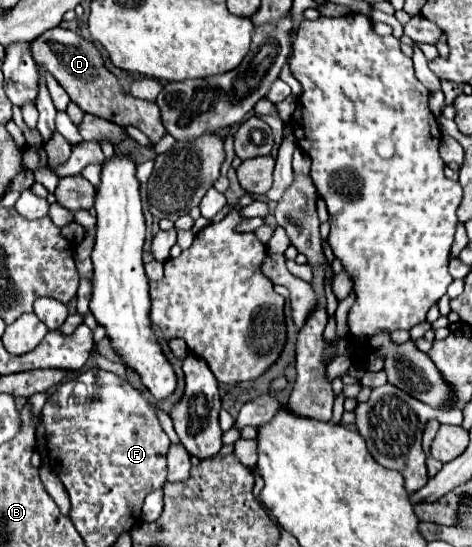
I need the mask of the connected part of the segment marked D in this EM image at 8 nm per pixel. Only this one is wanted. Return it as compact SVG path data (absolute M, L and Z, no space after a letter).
M46 31L44 35L36 37L30 43L30 51L32 51L34 61L38 65L46 67L46 71L66 89L70 99L82 111L100 115L122 127L134 125L150 139L152 145L156 145L166 135L166 129L160 121L158 105L150 103L150 101L140 101L140 99L132 97L130 93L122 91L118 79L104 67L102 55L94 47L92 41L86 41L84 37L80 37L72 31Z

